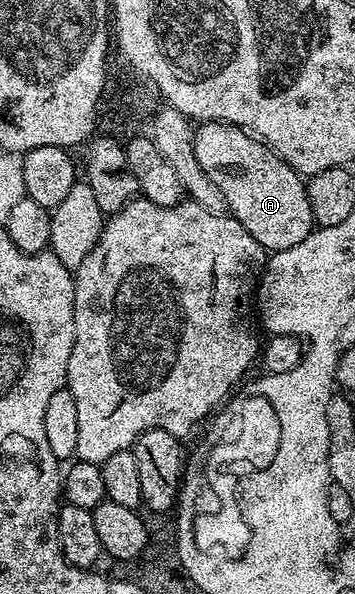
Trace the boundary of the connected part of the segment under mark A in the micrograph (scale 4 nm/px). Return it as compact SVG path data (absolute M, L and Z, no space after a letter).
M200 122L194 128L194 133L195 156L197 161L201 161L201 169L205 169L209 181L221 189L226 210L264 249L274 253L305 241L305 237L313 230L313 220L304 176L297 174L266 143L232 123Z

